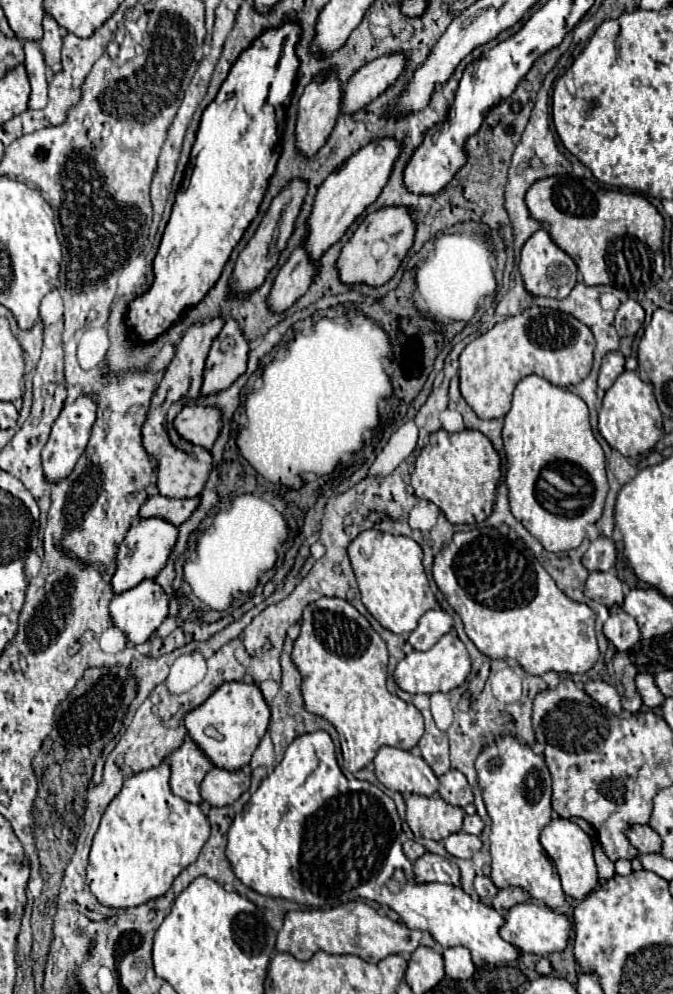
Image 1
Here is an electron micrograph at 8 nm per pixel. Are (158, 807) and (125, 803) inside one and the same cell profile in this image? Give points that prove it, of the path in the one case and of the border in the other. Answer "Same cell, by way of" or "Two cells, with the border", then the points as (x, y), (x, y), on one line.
Same cell, by way of (158, 815)

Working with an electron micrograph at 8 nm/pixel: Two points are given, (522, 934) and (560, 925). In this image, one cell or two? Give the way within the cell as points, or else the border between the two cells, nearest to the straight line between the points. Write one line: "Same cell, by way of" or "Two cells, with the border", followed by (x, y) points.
Same cell, by way of (541, 929)

